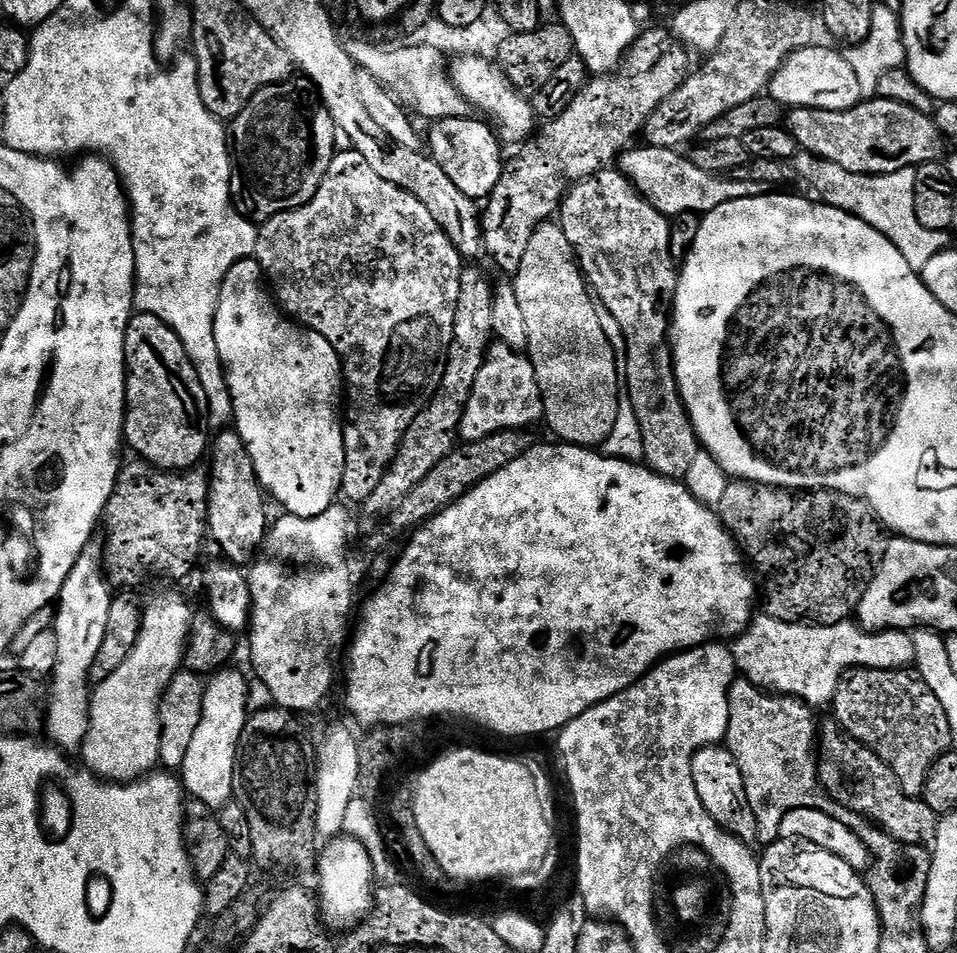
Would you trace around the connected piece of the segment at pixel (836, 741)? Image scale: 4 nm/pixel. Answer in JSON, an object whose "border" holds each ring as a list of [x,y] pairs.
{"border":[[[835,719],[821,723],[818,728],[818,763],[816,766],[820,775],[820,784],[842,806],[854,810],[858,814],[873,820],[878,828],[884,829],[898,842],[903,844],[931,845],[936,836],[938,813],[930,810],[923,799],[907,796],[894,774],[862,742],[849,736]]]}

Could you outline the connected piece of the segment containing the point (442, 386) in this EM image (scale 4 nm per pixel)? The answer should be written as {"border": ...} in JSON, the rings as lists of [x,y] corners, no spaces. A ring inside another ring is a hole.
{"border":[[[466,266],[462,270],[458,306],[454,310],[454,334],[448,344],[448,361],[446,370],[442,370],[442,382],[438,382],[438,390],[428,405],[418,413],[414,422],[410,422],[406,434],[402,434],[396,457],[389,462],[382,482],[374,486],[374,494],[370,494],[370,498],[362,505],[366,515],[387,517],[392,508],[456,447],[462,414],[466,410],[466,402],[470,402],[470,390],[474,390],[474,381],[478,378],[478,370],[482,368],[484,355],[494,342],[493,291],[494,284],[478,269]]]}

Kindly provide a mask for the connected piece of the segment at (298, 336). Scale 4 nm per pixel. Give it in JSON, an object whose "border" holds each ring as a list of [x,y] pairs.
{"border":[[[254,258],[230,266],[230,274],[226,274],[218,298],[214,338],[218,342],[224,371],[228,374],[234,430],[250,450],[260,487],[284,507],[282,509],[287,515],[310,519],[337,503],[344,473],[340,359],[334,346],[330,346],[322,334],[284,315],[266,291],[263,280],[264,271]]]}

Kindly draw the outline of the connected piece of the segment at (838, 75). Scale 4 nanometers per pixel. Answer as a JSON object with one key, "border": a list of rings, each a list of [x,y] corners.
{"border":[[[809,46],[799,48],[782,62],[768,84],[767,95],[788,108],[817,108],[818,110],[850,110],[862,99],[862,86],[850,67],[847,55],[832,48]]]}

